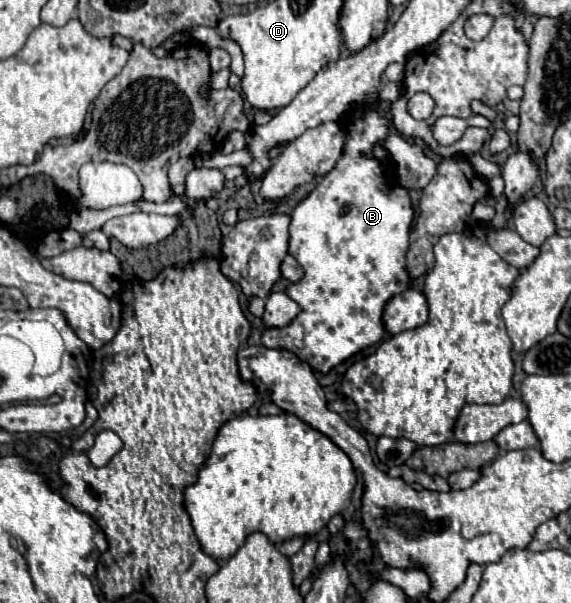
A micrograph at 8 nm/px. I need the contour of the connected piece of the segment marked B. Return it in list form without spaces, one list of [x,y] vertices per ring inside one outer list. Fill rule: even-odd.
[[[359,109],[347,121],[347,141],[343,157],[337,161],[333,171],[329,171],[323,181],[305,197],[295,211],[291,213],[289,225],[289,253],[303,267],[305,277],[287,287],[287,295],[297,301],[303,309],[287,327],[265,329],[261,341],[269,349],[289,349],[301,361],[309,363],[317,371],[329,371],[347,357],[355,355],[363,347],[375,345],[385,335],[383,329],[383,307],[395,295],[405,291],[411,285],[409,273],[405,271],[405,247],[409,245],[409,231],[413,221],[413,207],[409,193],[391,185],[391,175],[381,173],[381,161],[369,159],[365,153],[377,145],[379,139],[389,135],[387,119],[369,109]],[[349,205],[349,211],[343,213],[341,207]]]

